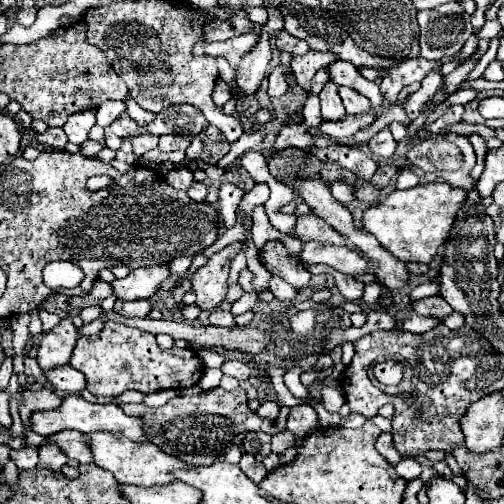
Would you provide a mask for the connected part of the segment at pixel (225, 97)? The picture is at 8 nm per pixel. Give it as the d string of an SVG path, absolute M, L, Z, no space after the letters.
M218 78L212 93L213 102L216 105L223 106L230 98L232 98L230 94L230 86L228 86L222 78Z

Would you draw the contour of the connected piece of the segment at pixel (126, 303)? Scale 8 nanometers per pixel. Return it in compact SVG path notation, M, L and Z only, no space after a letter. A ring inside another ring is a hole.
M116 300L114 312L126 316L126 318L146 318L152 310L150 300Z

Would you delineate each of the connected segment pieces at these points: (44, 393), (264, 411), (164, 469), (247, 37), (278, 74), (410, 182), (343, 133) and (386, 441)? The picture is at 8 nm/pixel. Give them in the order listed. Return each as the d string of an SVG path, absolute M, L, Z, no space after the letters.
M26 390L24 392L24 406L20 408L20 416L22 416L22 422L26 428L32 428L32 422L30 422L30 414L32 412L38 412L38 410L52 410L52 408L60 408L62 404L62 398L50 390L40 390L40 392L30 392Z
M262 402L256 414L262 416L262 418L274 420L274 418L278 418L278 414L280 414L280 404L278 404L278 402Z
M108 432L88 434L86 438L88 438L92 454L94 454L94 464L98 464L104 470L110 470L120 484L166 486L166 484L172 484L176 480L174 470L192 468L190 464L184 464L184 460L176 460L176 456L170 456L170 454L162 452L158 446L148 444L148 442L146 444L134 444L130 440L124 440L116 434L108 434Z
M240 34L226 42L210 42L206 44L208 56L224 56L232 68L236 68L246 52L252 50L252 46L258 42L258 34Z
M276 66L272 70L272 74L268 76L268 80L270 80L270 86L268 86L268 96L270 98L280 98L288 90L286 78L284 78L284 68L282 66Z
M402 168L402 176L398 176L398 180L396 180L396 188L398 190L404 190L404 188L412 188L412 186L416 186L420 180L418 180L418 176L412 172L412 168Z
M368 112L364 116L348 116L348 118L344 118L344 122L322 122L314 132L324 134L324 136L328 136L332 140L344 142L344 138L348 138L356 130L368 126L372 120L374 120L374 112Z
M382 432L376 440L376 450L394 466L398 460L400 460L400 454L396 452L394 448L394 440L392 440L392 434L390 432Z

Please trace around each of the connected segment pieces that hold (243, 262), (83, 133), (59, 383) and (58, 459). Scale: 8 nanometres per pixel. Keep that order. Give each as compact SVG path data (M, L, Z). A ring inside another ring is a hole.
M242 243L242 248L238 255L233 259L230 266L230 274L228 279L228 286L231 286L238 282L239 274L241 270L247 267L247 260L246 260L246 243Z
M96 108L84 110L84 112L76 112L76 116L68 116L66 124L62 126L64 132L68 134L68 140L74 144L82 144L88 138L90 128L96 124L94 120L96 116Z
M70 364L46 370L48 382L62 394L78 394L86 388L86 380L78 370L72 370Z
M44 444L44 446L40 446L38 454L40 454L38 468L60 470L68 462L68 456L64 456L64 452L60 452L60 448L56 448L56 444Z

